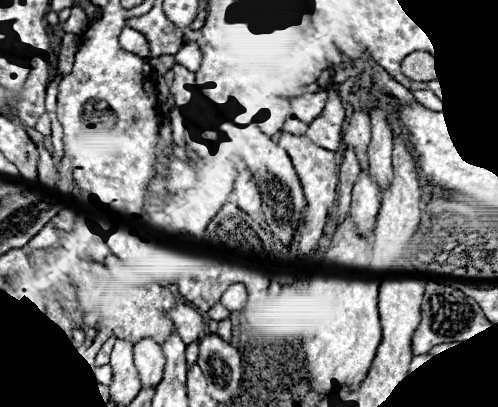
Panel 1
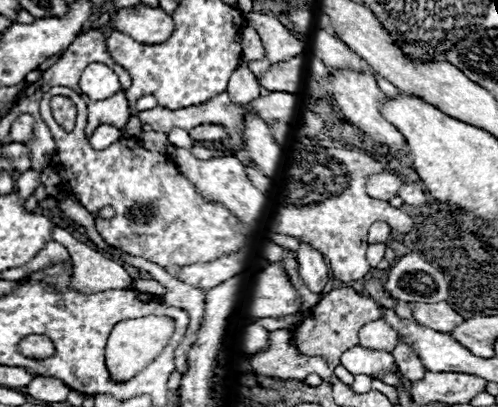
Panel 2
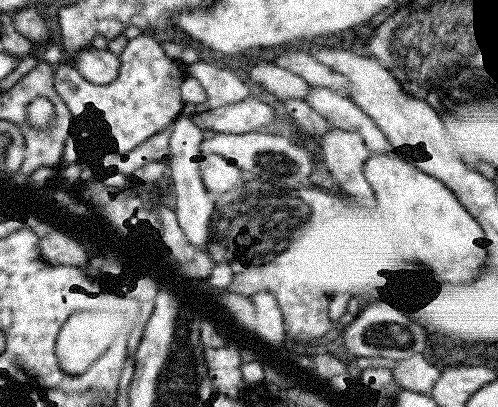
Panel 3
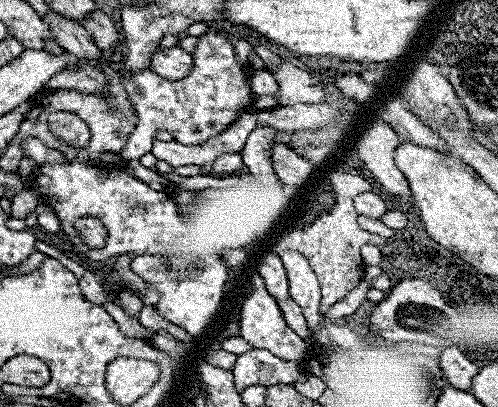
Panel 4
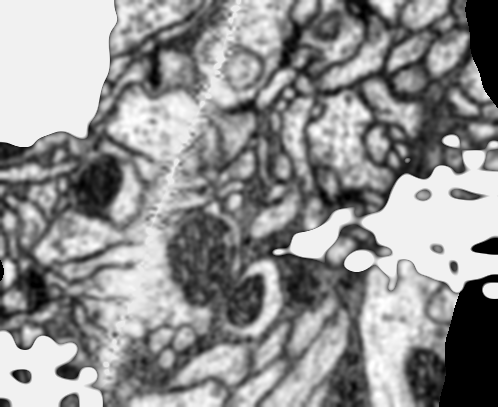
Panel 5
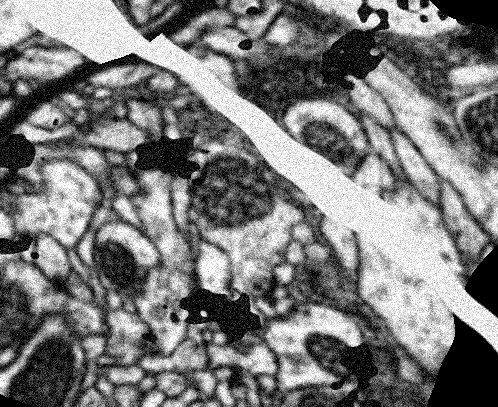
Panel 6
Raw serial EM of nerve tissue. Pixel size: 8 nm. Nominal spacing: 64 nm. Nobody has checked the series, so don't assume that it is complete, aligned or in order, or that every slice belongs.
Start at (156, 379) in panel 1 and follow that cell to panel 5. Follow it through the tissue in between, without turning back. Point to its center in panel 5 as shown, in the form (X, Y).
(30, 335)

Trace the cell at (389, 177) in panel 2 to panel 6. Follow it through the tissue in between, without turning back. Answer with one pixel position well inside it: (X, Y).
(302, 234)

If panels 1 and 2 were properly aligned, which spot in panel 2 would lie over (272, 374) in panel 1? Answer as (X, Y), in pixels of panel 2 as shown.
(448, 238)

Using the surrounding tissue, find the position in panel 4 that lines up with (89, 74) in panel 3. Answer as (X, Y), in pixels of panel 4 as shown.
(156, 70)

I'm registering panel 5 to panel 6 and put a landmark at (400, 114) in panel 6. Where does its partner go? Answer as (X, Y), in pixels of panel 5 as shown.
(284, 384)

